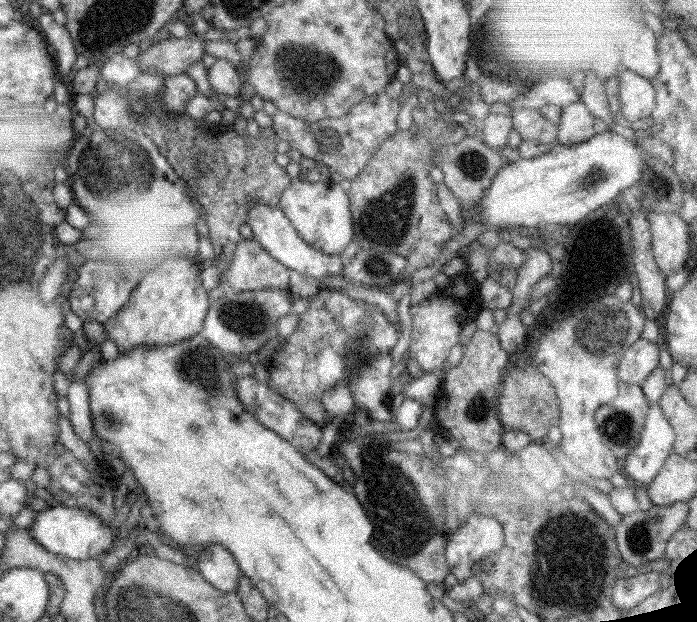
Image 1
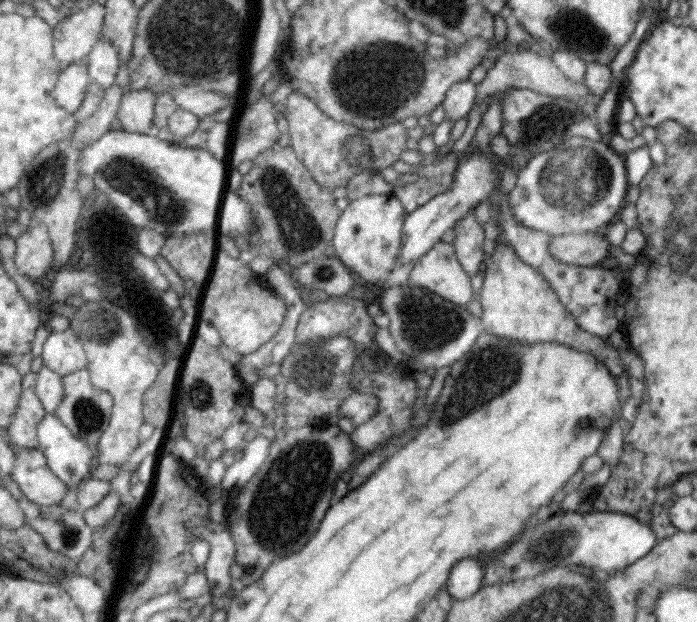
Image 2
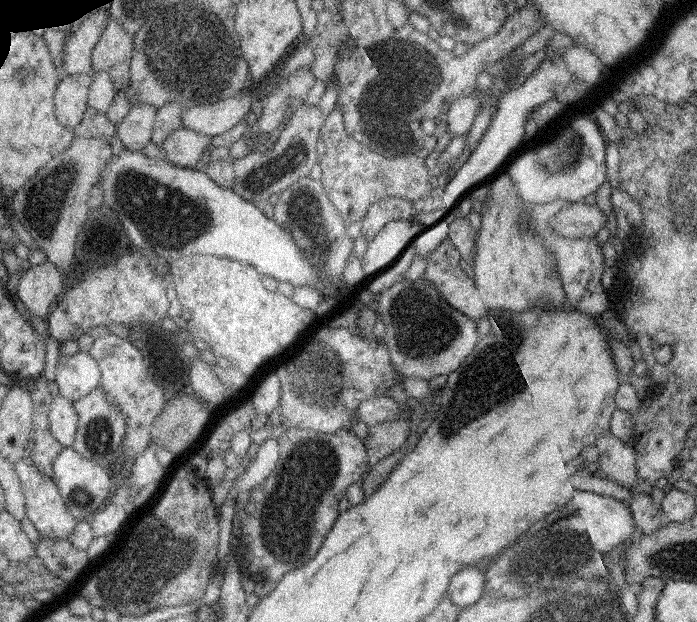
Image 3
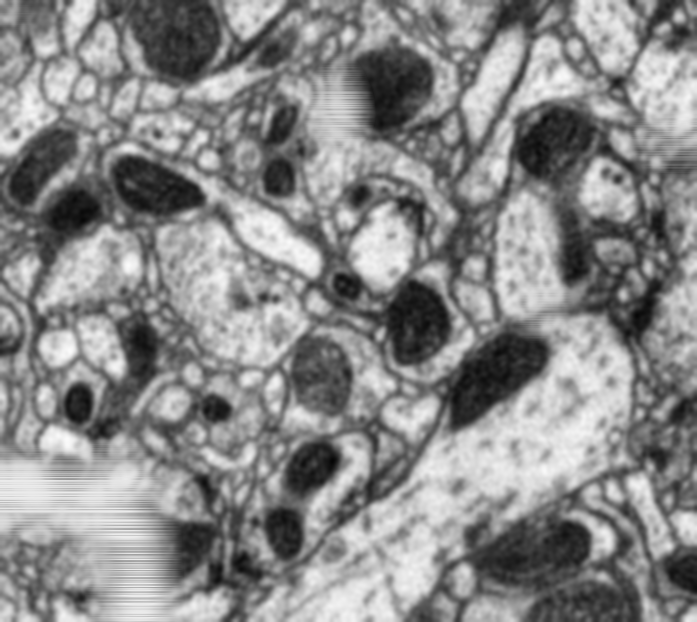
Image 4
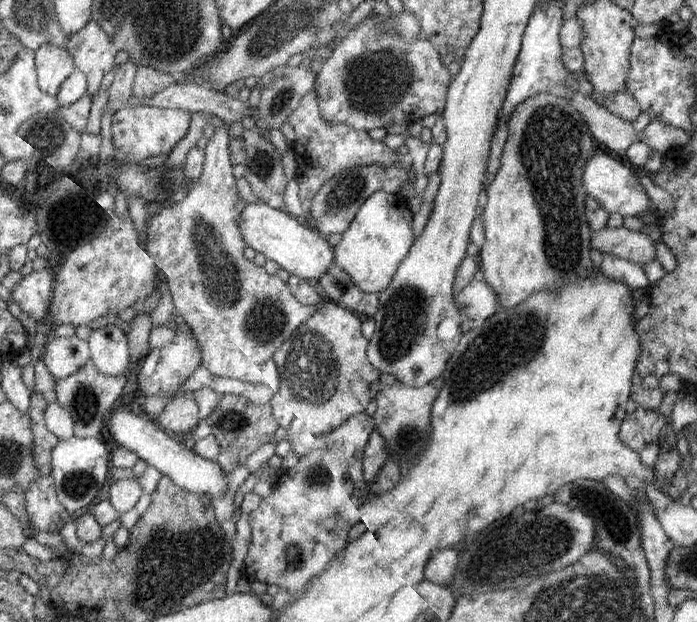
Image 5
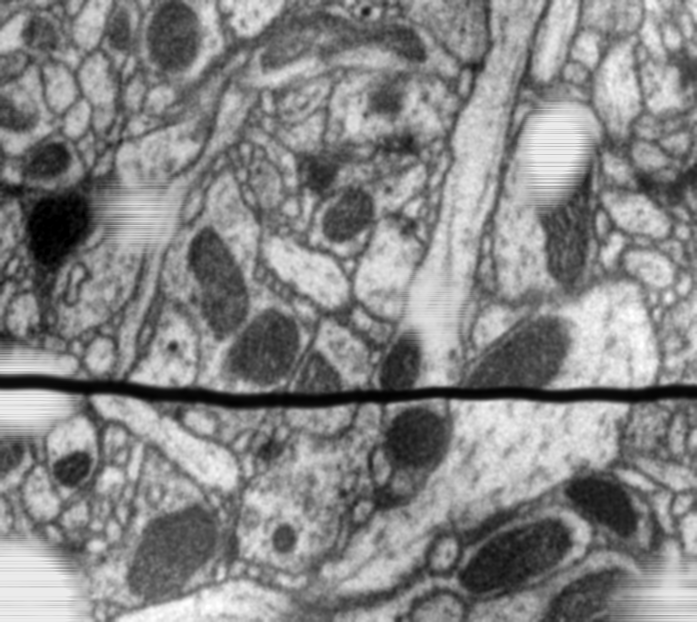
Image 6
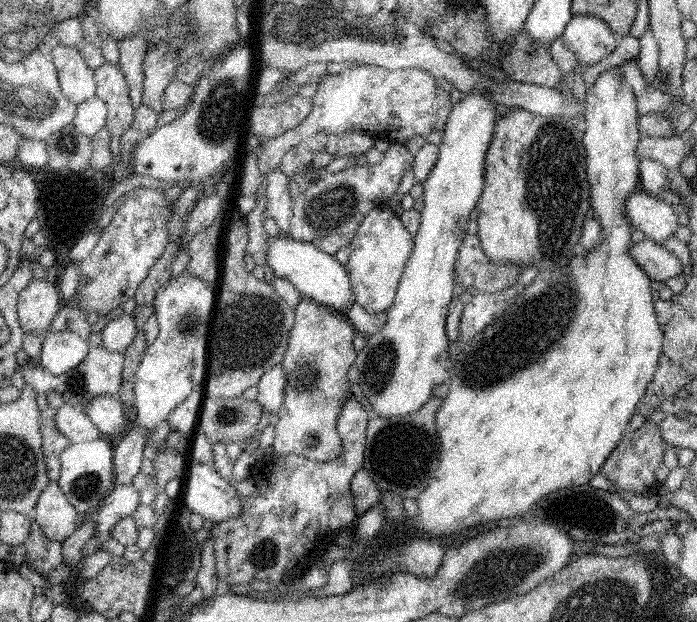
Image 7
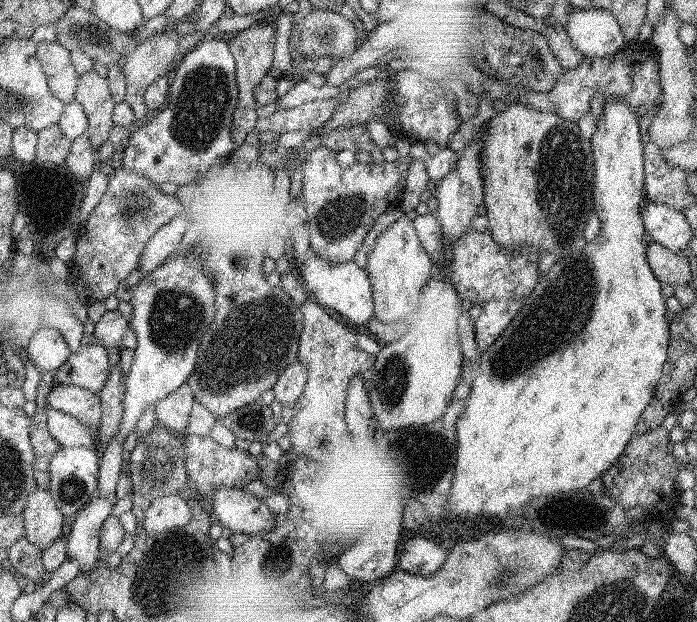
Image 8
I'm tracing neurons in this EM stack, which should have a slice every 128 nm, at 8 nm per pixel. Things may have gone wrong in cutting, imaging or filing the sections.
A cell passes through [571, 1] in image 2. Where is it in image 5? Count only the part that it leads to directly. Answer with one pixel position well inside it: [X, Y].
[609, 31]

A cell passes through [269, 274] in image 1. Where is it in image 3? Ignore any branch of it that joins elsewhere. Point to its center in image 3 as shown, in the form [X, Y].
[444, 270]

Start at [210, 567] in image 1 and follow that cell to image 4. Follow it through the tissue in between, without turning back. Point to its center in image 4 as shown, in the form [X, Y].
[461, 581]

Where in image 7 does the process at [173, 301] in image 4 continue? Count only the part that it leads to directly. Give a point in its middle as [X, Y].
[243, 327]

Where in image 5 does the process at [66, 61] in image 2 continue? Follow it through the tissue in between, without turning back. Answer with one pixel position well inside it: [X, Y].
[74, 5]

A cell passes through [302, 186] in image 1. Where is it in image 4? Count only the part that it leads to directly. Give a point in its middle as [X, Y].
[384, 251]

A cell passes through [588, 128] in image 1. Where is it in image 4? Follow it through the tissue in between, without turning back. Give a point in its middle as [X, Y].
[124, 104]

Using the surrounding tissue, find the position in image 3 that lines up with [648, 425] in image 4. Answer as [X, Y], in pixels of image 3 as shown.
[636, 406]

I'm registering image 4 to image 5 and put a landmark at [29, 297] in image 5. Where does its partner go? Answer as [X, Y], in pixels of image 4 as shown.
[20, 287]

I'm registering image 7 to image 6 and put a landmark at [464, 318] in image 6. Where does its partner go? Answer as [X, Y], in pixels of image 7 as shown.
[451, 303]

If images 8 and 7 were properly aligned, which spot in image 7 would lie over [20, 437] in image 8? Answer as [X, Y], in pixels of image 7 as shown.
[32, 439]

